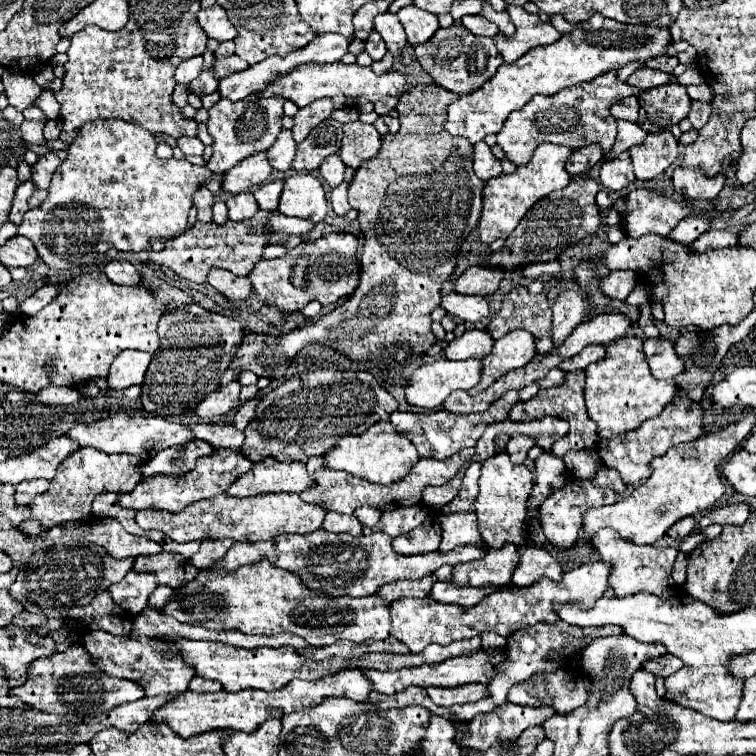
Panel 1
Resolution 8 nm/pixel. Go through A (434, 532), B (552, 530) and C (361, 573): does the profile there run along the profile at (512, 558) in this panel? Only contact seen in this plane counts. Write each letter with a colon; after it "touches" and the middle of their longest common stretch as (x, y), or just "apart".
A: apart
B: apart
C: touches (472, 560)

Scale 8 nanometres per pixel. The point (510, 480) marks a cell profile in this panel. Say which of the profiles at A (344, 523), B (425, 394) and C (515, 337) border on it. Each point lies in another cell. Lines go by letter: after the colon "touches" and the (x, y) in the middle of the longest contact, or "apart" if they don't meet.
A: apart
B: apart
C: apart

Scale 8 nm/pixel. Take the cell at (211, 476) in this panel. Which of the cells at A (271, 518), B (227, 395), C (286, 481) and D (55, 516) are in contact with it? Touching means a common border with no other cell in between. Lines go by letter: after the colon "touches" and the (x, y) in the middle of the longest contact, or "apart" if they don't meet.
A: touches (182, 509)
B: apart
C: touches (239, 478)
D: touches (131, 490)

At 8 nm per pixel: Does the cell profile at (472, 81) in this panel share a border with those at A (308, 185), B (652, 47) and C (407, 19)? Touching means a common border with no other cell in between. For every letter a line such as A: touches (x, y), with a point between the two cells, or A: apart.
A: apart
B: touches (482, 83)
C: touches (427, 40)

